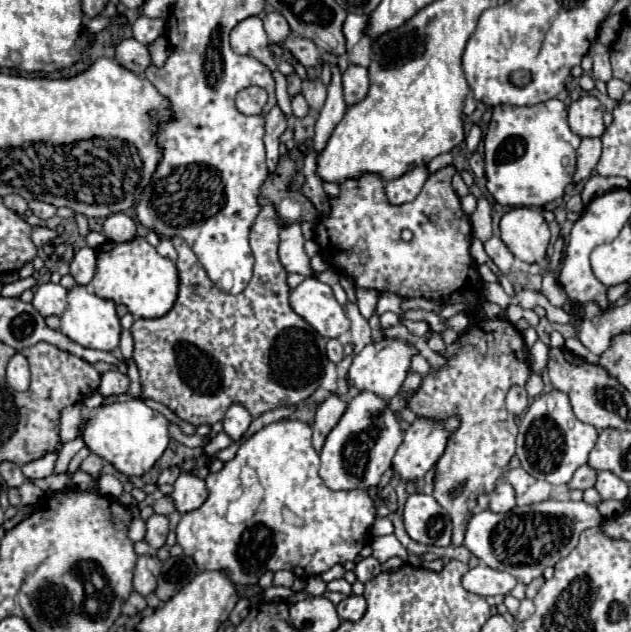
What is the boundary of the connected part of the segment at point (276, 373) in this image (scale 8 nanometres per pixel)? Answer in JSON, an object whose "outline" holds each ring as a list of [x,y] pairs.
{"outline":[[[265,204],[261,208],[251,228],[249,242],[255,256],[255,268],[251,282],[239,296],[219,292],[219,288],[211,284],[203,266],[185,240],[171,238],[171,242],[179,254],[175,262],[179,270],[177,300],[167,316],[139,318],[131,326],[131,334],[135,338],[133,360],[137,362],[141,374],[141,398],[153,398],[165,404],[183,422],[193,426],[221,422],[231,404],[243,404],[251,416],[257,418],[267,410],[279,406],[295,406],[309,398],[319,388],[321,374],[325,374],[325,366],[329,362],[325,354],[325,338],[319,336],[289,306],[291,290],[287,286],[287,272],[283,270],[277,256],[279,226],[273,204]]]}

